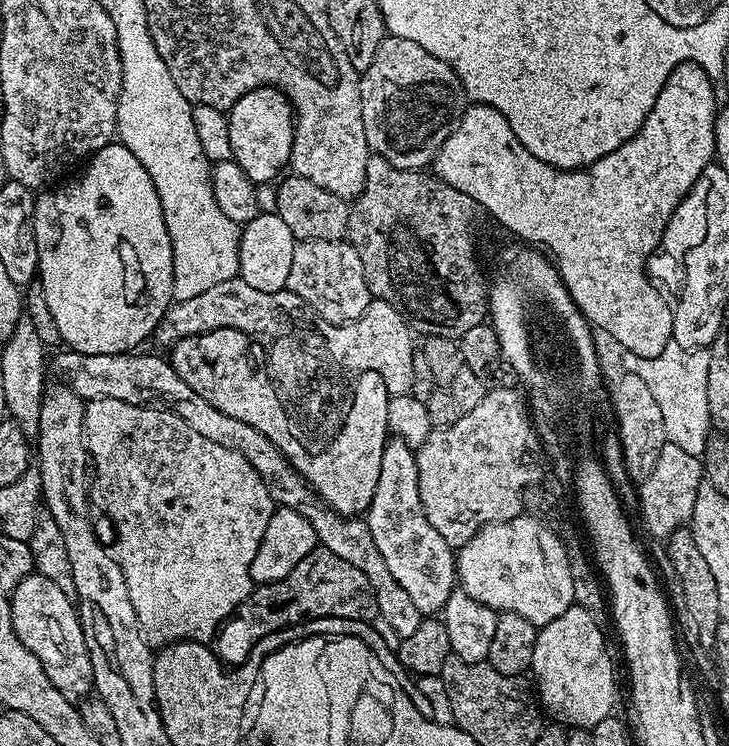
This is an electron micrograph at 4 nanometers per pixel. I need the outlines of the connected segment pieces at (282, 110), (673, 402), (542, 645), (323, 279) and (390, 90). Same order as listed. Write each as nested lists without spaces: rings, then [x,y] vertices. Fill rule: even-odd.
[[[262,87],[250,90],[234,102],[234,106],[226,112],[230,134],[230,150],[232,159],[252,180],[253,185],[266,184],[275,181],[280,171],[289,167],[291,158],[291,142],[293,131],[293,111],[289,107],[288,98],[279,88]]]
[[[671,342],[658,357],[632,356],[630,371],[650,386],[658,407],[662,410],[667,443],[686,450],[686,454],[703,457],[710,439],[712,419],[708,401],[710,382],[710,351],[708,348],[683,348]]]
[[[573,606],[568,608],[564,614],[559,615],[558,618],[554,618],[550,623],[541,627],[538,631],[537,640],[534,642],[534,654],[530,676],[536,679],[534,688],[538,693],[538,700],[542,705],[543,711],[545,713],[552,712],[553,718],[551,717],[551,719],[559,722],[561,725],[592,730],[598,722],[602,722],[607,716],[613,715],[614,708],[612,707],[616,704],[616,676],[612,673],[612,660],[608,657],[607,646],[604,645],[604,632],[600,629],[600,623],[601,621],[597,619],[597,617],[592,616],[586,610]]]
[[[321,240],[299,241],[291,259],[287,290],[304,300],[305,305],[322,319],[344,324],[359,318],[366,310],[370,293],[361,259],[352,245],[344,242],[339,246],[326,246]]]
[[[394,34],[385,35],[378,46],[378,54],[374,54],[374,62],[360,77],[361,98],[363,102],[363,116],[365,120],[366,142],[371,151],[381,156],[396,167],[424,170],[435,161],[436,151],[446,142],[452,129],[466,107],[466,95],[458,74],[440,58],[418,46],[418,42],[410,42],[410,38],[398,38]],[[382,102],[386,102],[386,114],[380,110]],[[382,122],[392,136],[394,146],[380,146],[382,142]]]

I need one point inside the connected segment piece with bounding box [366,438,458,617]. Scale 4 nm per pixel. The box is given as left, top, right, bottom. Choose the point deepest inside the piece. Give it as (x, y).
(422, 564)

